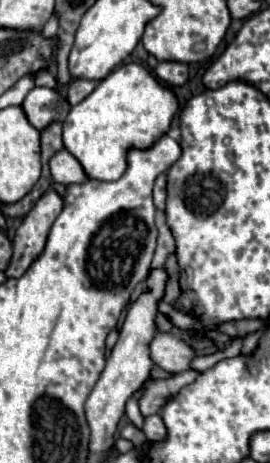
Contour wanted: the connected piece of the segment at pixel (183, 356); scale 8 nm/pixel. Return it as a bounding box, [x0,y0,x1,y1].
[150,332,194,374]

